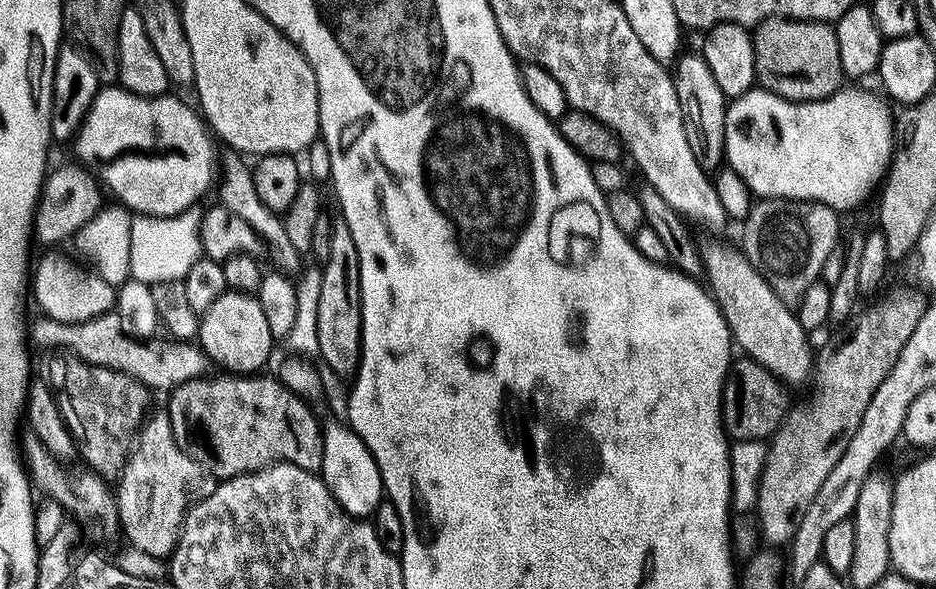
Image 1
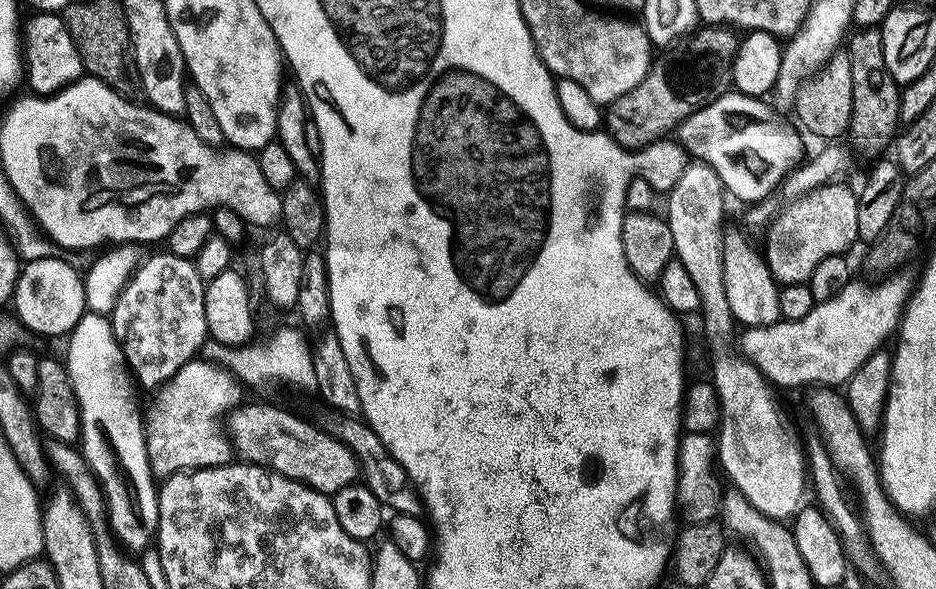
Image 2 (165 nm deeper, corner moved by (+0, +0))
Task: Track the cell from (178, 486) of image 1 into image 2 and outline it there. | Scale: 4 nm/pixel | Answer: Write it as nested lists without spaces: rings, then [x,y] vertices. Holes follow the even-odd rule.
[[[206,358],[190,361],[170,383],[159,389],[155,395],[157,398],[150,410],[147,409],[145,417],[147,448],[155,477],[165,480],[174,473],[208,471],[211,468],[224,468],[227,464],[233,463],[234,449],[231,439],[226,435],[226,424],[222,418],[235,412],[245,403],[244,393],[246,392],[240,380],[232,372]]]

